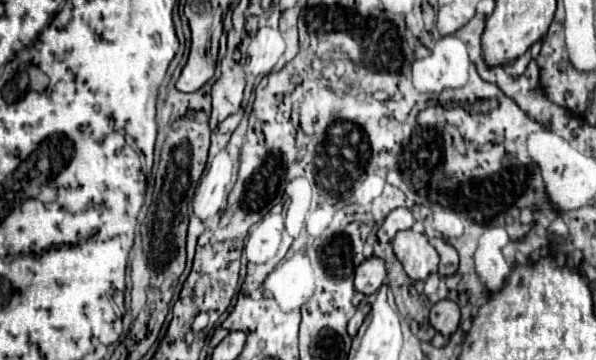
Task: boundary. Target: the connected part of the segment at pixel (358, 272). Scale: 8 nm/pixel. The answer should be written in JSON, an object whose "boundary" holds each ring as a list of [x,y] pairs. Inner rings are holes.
{"boundary":[[[377,257],[365,259],[357,269],[355,269],[355,291],[363,293],[363,295],[371,295],[375,293],[385,279],[387,271],[385,271],[385,263]]]}

